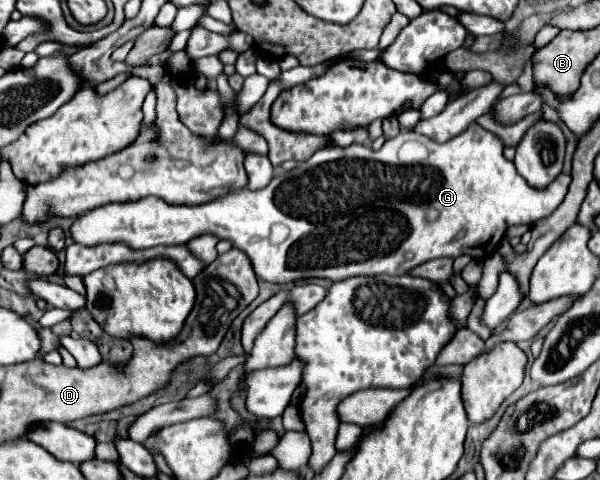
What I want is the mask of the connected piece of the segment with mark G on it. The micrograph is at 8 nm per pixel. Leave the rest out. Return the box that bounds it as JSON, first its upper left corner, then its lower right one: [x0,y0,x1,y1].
[71,123,571,283]

